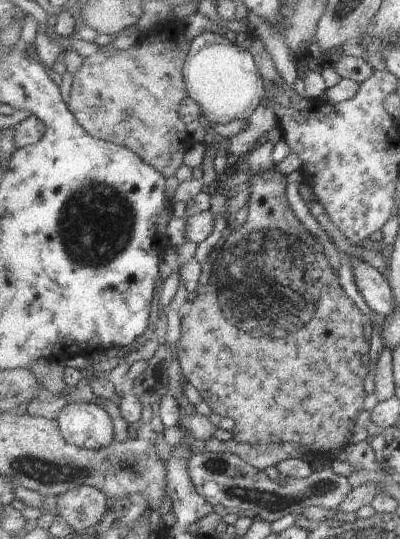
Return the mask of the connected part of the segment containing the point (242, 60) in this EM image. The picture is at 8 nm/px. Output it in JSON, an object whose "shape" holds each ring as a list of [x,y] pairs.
{"shape":[[[205,31],[195,37],[183,74],[188,95],[201,105],[204,116],[212,122],[247,122],[267,97],[267,82],[260,76],[254,57],[234,44],[228,35]]]}

